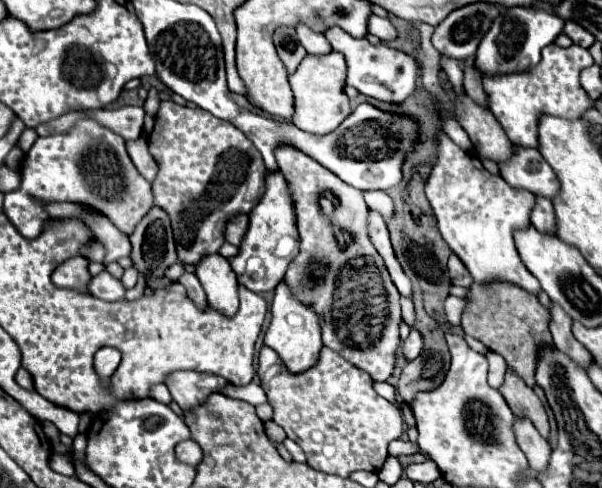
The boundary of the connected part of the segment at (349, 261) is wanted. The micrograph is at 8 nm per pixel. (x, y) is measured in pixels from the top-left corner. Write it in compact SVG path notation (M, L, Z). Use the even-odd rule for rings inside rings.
M278 149L276 161L294 193L300 231L300 253L290 263L284 281L294 289L300 301L312 303L316 313L320 313L322 341L326 347L358 369L370 373L374 381L386 381L394 371L396 351L400 345L400 293L368 237L368 207L362 191L346 185L334 173L316 161L310 161L310 157L296 149ZM322 191L332 191L338 197L332 215L324 215L320 209ZM344 229L352 233L352 243L340 247L336 231ZM316 273L322 275L316 277Z

